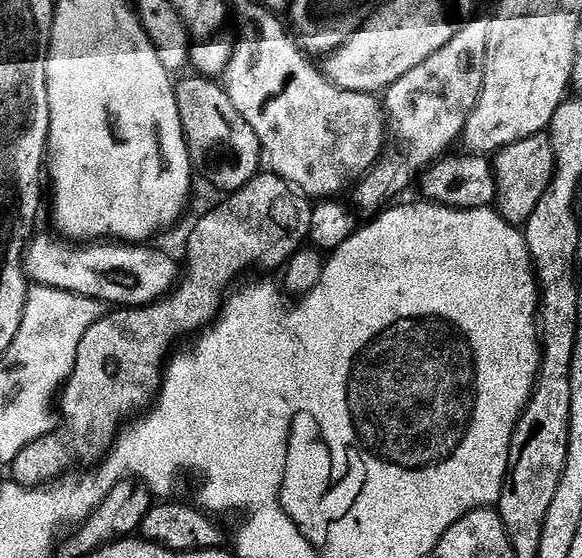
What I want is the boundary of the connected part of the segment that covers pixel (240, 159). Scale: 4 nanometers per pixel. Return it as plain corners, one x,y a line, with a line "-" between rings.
207,77
194,78
195,79
187,79
180,87
178,84
178,86
174,88
175,96
177,97
177,109
181,113
181,125
185,133
187,148
191,156
195,157
200,154
198,143
195,142
195,139
199,139
201,142
205,139
231,139
231,143
223,143
221,150
217,153
213,153
206,160
208,162
207,175
221,190
227,191
223,193
237,193
245,184
250,183
256,175
260,174
261,148
257,141
257,133
253,133
253,129
247,124
243,114
236,109
234,98
232,98
228,92
226,95
226,93
215,84
218,82
212,81

